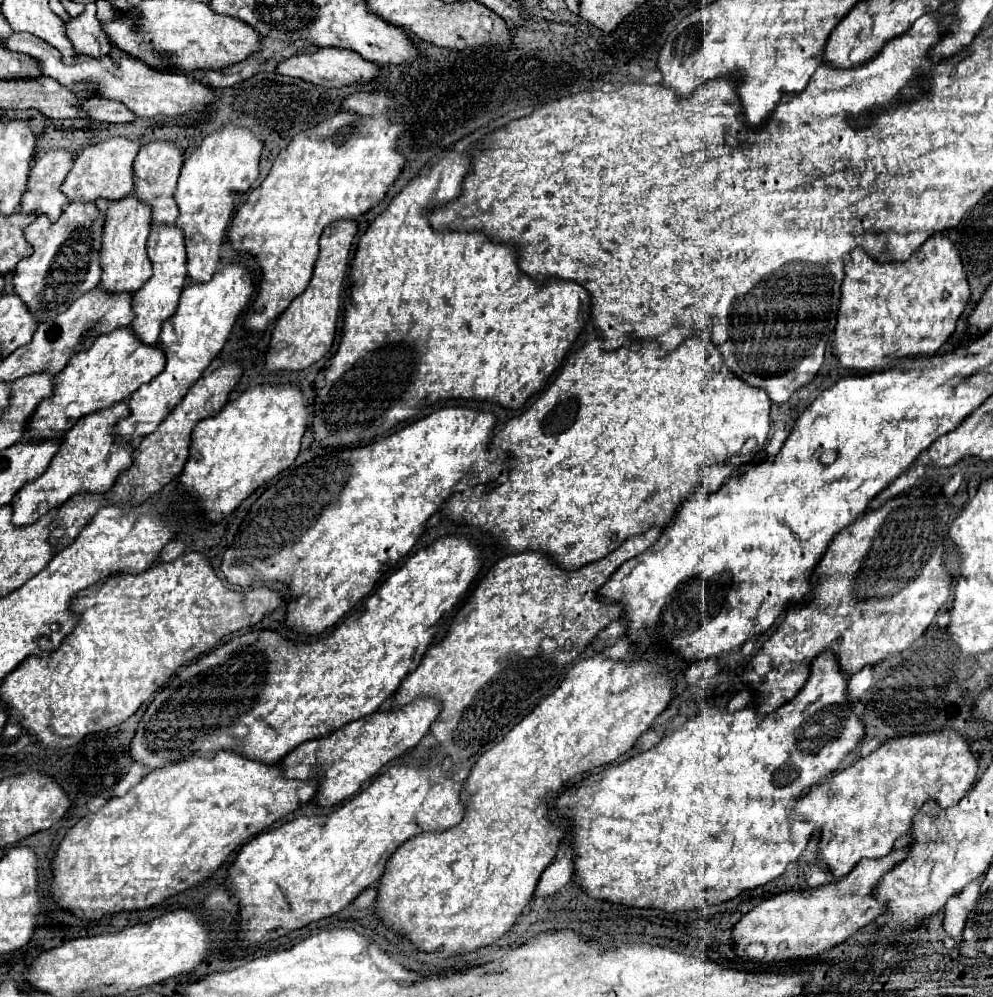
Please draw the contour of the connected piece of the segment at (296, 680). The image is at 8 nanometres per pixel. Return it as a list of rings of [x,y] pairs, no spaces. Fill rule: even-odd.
[[[443,537],[415,553],[401,569],[383,581],[375,595],[345,615],[331,635],[323,639],[295,643],[283,639],[275,631],[251,631],[231,639],[199,661],[181,667],[163,691],[155,695],[137,725],[129,755],[149,771],[195,753],[215,757],[211,753],[221,749],[265,765],[275,765],[301,743],[327,737],[349,721],[375,713],[393,697],[401,679],[421,663],[439,625],[453,615],[457,603],[479,573],[481,559],[481,549],[477,549],[477,543],[469,541],[469,537]]]

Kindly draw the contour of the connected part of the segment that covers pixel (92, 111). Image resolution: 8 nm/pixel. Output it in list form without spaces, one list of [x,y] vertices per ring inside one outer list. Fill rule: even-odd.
[[[93,97],[83,103],[83,109],[87,111],[87,119],[101,119],[109,123],[131,123],[137,119],[137,115],[127,109],[121,101]]]

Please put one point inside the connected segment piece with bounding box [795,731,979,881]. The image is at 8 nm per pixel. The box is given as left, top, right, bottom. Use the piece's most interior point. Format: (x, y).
(861, 811)

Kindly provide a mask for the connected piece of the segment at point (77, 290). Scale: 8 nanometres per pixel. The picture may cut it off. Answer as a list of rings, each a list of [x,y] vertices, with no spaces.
[[[69,203],[57,223],[37,217],[27,229],[25,239],[33,247],[33,255],[19,261],[13,275],[13,293],[21,297],[39,323],[53,321],[73,301],[91,291],[101,277],[101,225],[105,217],[95,203]]]

